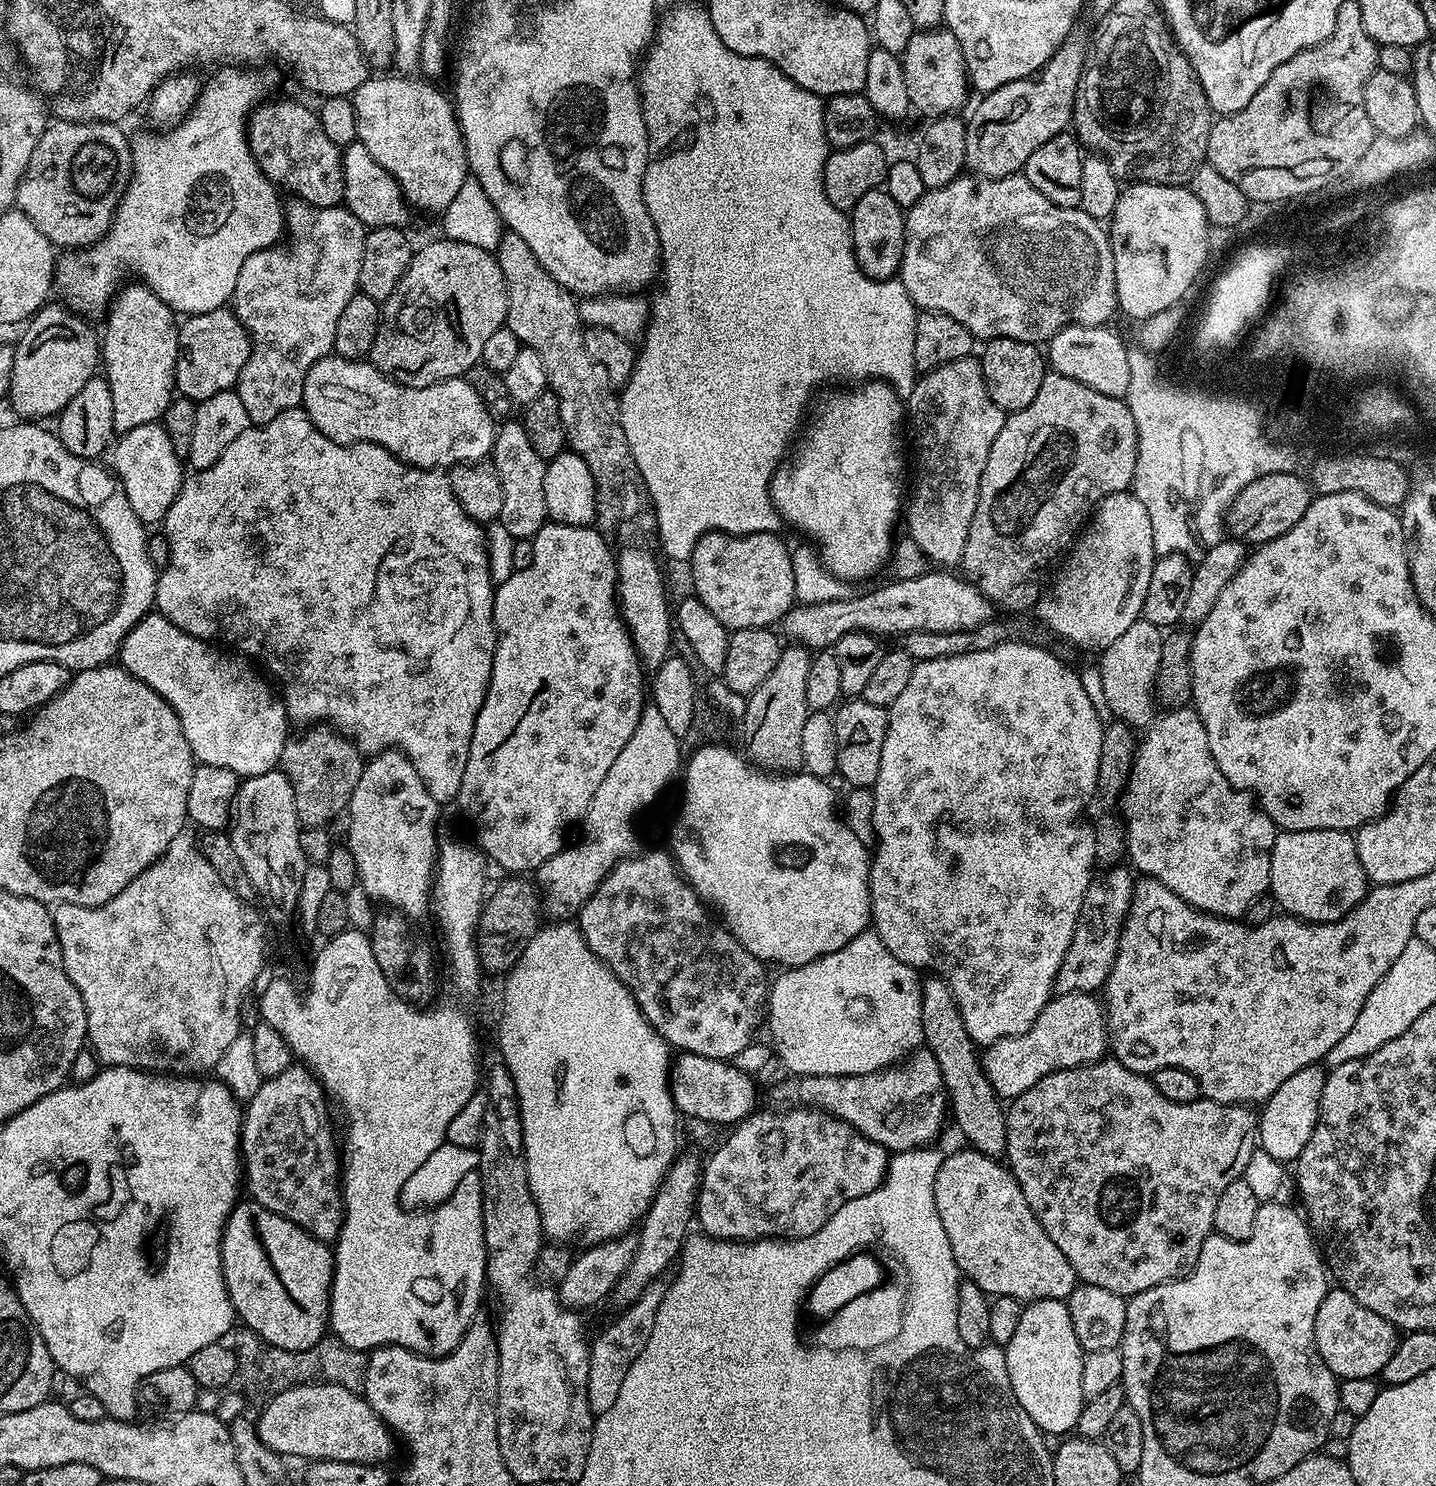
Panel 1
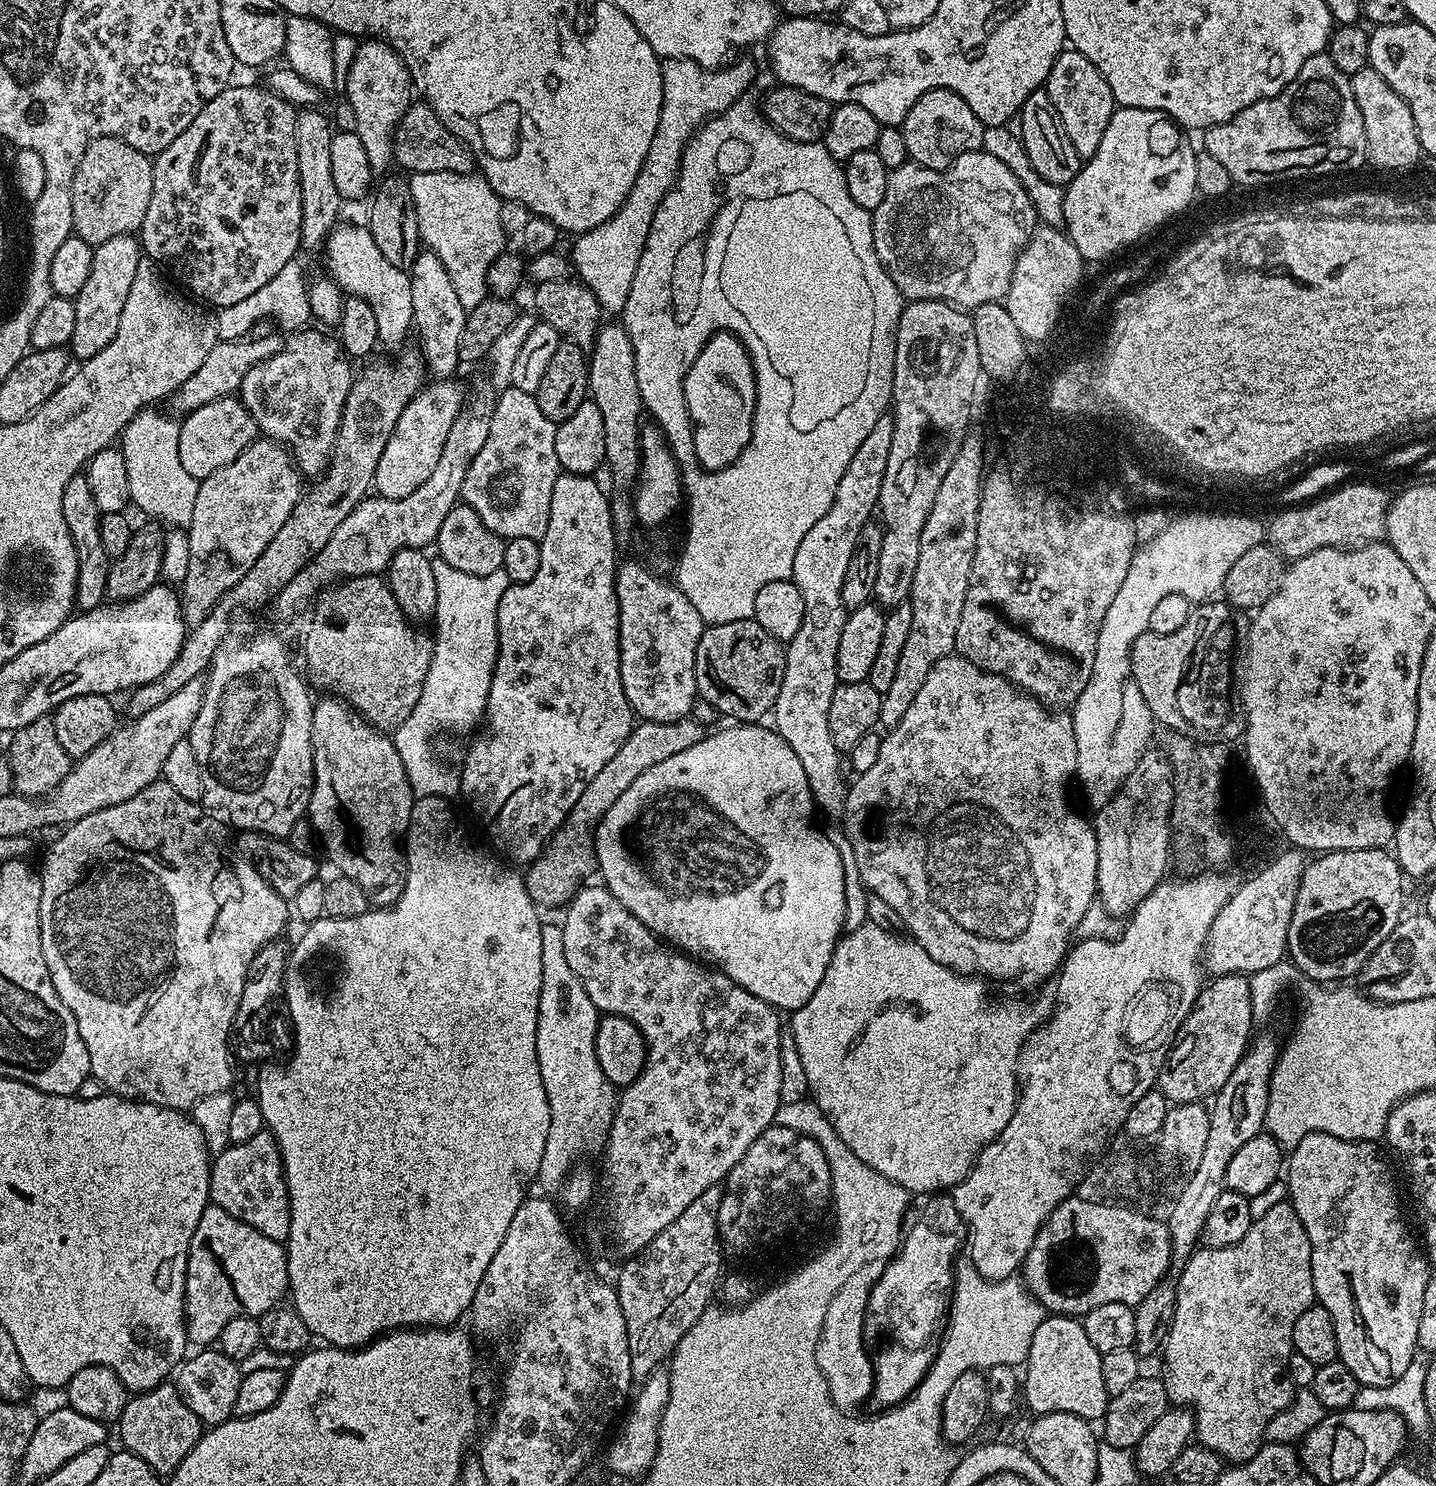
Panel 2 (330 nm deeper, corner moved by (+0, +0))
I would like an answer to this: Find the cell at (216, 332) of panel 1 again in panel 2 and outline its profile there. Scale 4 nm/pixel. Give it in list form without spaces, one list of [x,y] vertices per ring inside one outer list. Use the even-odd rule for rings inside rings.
[[[296,330],[291,333],[288,341],[281,343],[276,352],[262,362],[258,362],[246,374],[240,387],[238,398],[246,406],[246,410],[254,418],[257,429],[267,439],[279,440],[287,446],[296,467],[305,477],[319,477],[320,473],[328,466],[328,457],[332,454],[332,447],[338,434],[338,426],[342,418],[344,403],[348,391],[352,388],[354,371],[348,363],[349,357],[335,339],[323,336],[313,330]]]

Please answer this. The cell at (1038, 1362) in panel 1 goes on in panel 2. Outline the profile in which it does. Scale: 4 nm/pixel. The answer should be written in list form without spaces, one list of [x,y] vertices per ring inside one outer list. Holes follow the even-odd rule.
[[[1059,1314],[1045,1315],[1038,1330],[1034,1330],[1022,1371],[1022,1400],[1024,1396],[1025,1406],[1036,1416],[1065,1412],[1096,1422],[1108,1408],[1110,1392],[1104,1389],[1102,1353],[1094,1347],[1090,1338],[1086,1338],[1086,1330],[1079,1319]]]

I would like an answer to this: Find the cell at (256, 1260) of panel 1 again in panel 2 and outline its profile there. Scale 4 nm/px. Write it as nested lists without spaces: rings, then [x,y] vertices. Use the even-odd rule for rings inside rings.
[[[209,1203],[194,1226],[188,1247],[188,1285],[184,1311],[188,1339],[193,1345],[208,1346],[219,1341],[222,1326],[230,1318],[261,1317],[277,1307],[289,1291],[288,1254],[285,1245],[266,1238],[238,1218]]]

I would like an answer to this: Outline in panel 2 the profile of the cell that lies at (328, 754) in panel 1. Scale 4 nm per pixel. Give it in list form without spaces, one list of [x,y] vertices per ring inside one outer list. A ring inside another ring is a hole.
[[[354,576],[333,583],[315,597],[315,604],[308,633],[304,636],[304,660],[313,678],[322,687],[329,688],[332,691],[329,693],[343,700],[352,711],[359,713],[367,724],[385,734],[395,732],[406,718],[410,718],[410,710],[418,703],[418,694],[422,694],[422,682],[432,657],[429,637],[428,640],[424,636],[416,637],[412,629],[415,627],[380,576]]]

